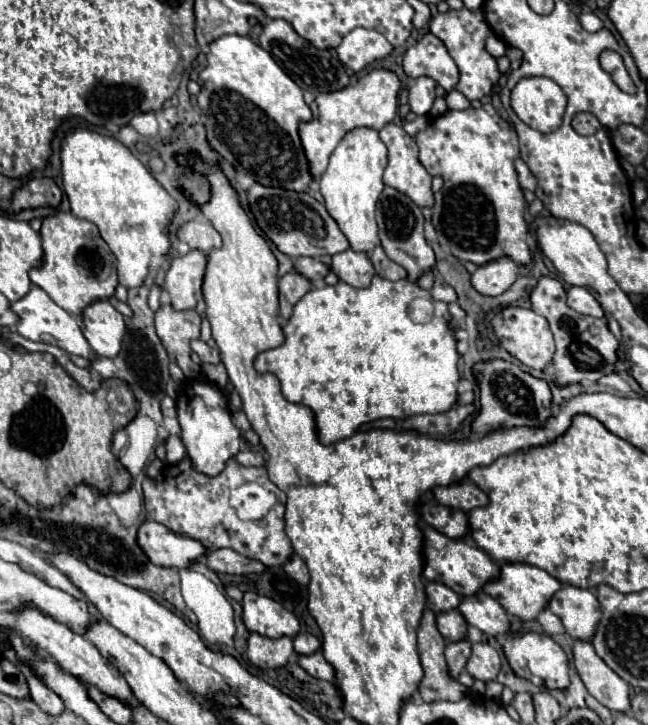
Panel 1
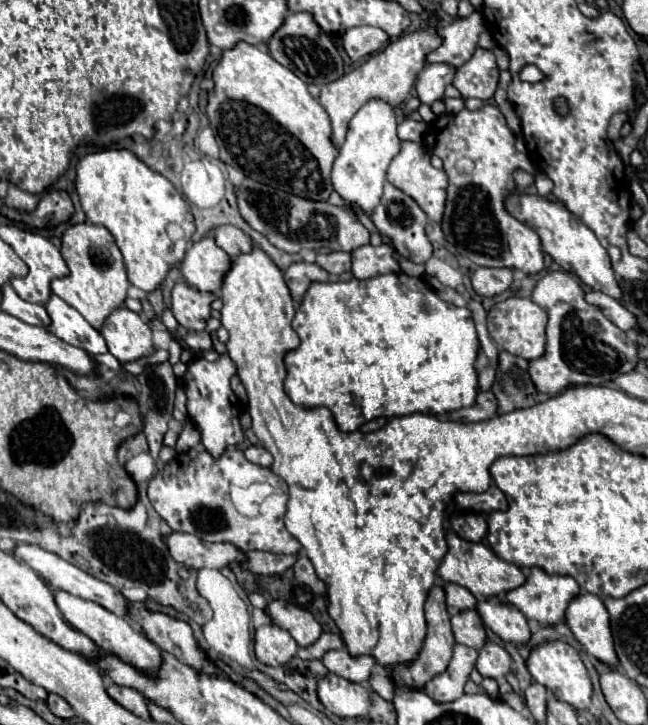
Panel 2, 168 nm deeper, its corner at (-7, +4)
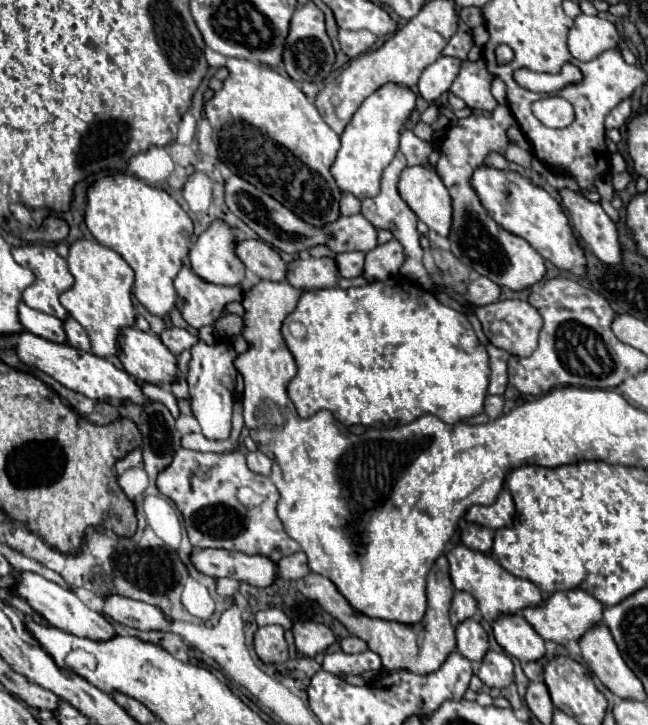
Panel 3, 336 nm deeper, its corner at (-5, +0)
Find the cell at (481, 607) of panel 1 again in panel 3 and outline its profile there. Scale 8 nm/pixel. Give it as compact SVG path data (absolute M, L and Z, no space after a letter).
M520 612L500 616L494 622L494 638L506 650L506 654L518 658L520 662L540 660L546 652L544 640Z

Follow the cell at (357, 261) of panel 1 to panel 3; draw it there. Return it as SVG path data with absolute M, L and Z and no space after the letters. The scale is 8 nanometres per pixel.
M394 238L386 244L376 246L366 254L366 268L364 268L364 278L374 282L374 280L388 280L398 274L400 266L404 264L404 248L402 244Z

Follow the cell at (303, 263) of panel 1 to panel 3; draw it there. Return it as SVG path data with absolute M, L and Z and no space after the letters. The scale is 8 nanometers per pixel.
M344 252L342 256L336 256L336 262L342 278L360 276L364 270L364 252Z

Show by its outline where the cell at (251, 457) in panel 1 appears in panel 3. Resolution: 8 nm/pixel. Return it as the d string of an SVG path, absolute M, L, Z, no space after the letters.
M260 450L248 452L248 454L246 454L246 460L248 460L248 468L250 468L252 472L262 474L262 476L268 476L268 474L270 474L272 460L270 460L266 454L262 454Z

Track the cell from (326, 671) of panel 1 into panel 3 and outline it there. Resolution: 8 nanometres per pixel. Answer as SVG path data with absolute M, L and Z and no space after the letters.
M366 650L360 654L344 654L344 652L326 652L322 668L336 676L340 674L362 674L366 670L382 670L382 660L376 652Z

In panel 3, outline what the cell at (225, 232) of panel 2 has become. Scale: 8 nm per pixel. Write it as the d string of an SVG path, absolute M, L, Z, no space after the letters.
M240 240L236 244L236 254L260 280L286 280L286 262L270 244L262 240Z

